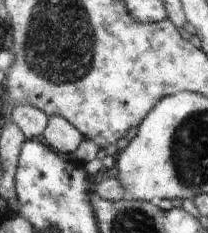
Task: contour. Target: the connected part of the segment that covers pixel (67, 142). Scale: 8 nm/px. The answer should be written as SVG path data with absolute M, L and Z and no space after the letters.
M58 115L48 117L41 139L62 154L73 154L84 140L83 134L73 124Z

